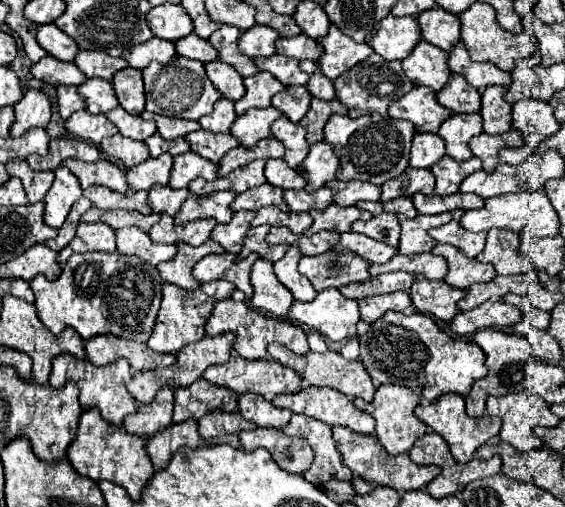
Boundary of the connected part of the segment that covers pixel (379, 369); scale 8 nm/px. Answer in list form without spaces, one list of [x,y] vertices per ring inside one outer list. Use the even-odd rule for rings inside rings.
[[[402,312],[384,314],[384,318],[378,318],[376,322],[372,322],[370,330],[364,336],[360,336],[360,352],[362,352],[362,364],[368,370],[374,386],[380,386],[380,384],[398,384],[398,386],[410,386],[410,388],[420,386],[422,396],[428,402],[434,402],[442,394],[450,394],[450,392],[466,396],[472,382],[476,378],[484,378],[484,374],[488,372],[484,366],[484,352],[474,342],[464,342],[452,336],[446,336],[446,332],[442,332],[430,316],[420,312],[414,312],[410,316]]]

